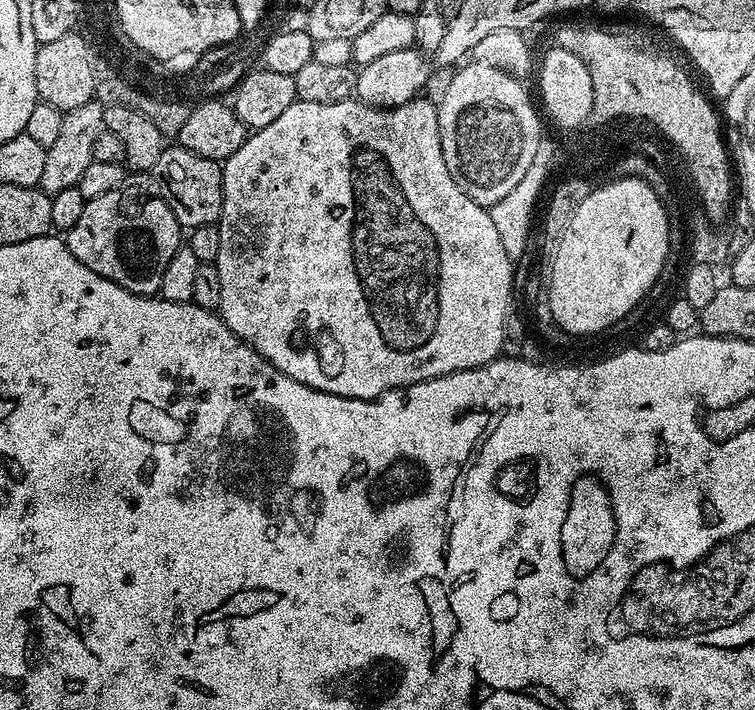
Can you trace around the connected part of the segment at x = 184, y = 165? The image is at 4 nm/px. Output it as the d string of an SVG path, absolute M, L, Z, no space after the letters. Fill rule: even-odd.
M168 146L152 167L151 175L156 176L156 195L166 202L166 206L170 206L174 218L185 229L191 230L204 224L215 225L219 221L224 201L224 169L221 161L202 158L179 146Z

